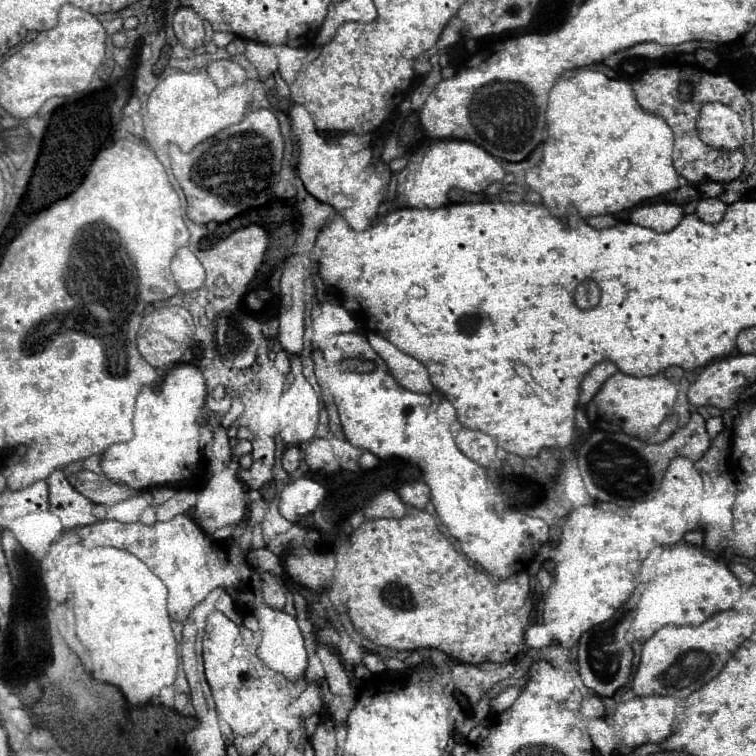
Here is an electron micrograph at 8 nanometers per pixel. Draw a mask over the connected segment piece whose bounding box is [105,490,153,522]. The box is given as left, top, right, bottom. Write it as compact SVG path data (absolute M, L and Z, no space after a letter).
M139 492L139 496L131 496L119 504L113 504L107 508L105 518L117 520L117 522L137 522L139 514L153 502L151 492Z

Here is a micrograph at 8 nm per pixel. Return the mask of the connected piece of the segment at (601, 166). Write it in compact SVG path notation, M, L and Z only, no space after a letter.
M580 68L565 72L563 77L566 75L567 77L573 78L559 80L559 82L553 86L551 94L549 94L547 112L545 112L545 118L547 118L547 134L549 134L549 136L547 136L547 140L543 142L543 160L541 160L535 168L531 168L531 170L525 174L527 186L533 188L535 192L539 192L541 198L543 198L543 204L547 206L547 210L549 210L553 216L561 218L563 222L567 220L567 216L569 216L571 210L575 210L581 218L599 216L599 214L615 214L615 212L621 212L621 210L627 210L627 208L639 204L641 200L659 196L659 194L669 192L669 190L675 190L675 188L679 186L679 176L677 176L677 172L673 170L673 160L671 160L671 156L673 156L673 130L667 126L667 122L665 122L661 116L655 116L655 114L651 114L651 112L645 112L645 110L637 104L629 80L621 80L621 78L611 80L611 78L607 78L607 76L605 76L603 72L599 72L599 70L581 70L581 72L577 72L579 69Z

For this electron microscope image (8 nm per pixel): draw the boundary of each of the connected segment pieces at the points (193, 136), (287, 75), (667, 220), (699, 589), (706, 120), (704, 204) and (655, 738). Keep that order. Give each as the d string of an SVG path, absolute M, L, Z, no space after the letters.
M171 72L165 76L147 100L147 128L157 144L177 144L183 152L191 152L199 142L215 136L227 126L243 120L249 112L251 96L243 84L219 90L207 72Z
M275 46L273 48L279 60L279 74L283 76L285 82L295 82L301 66L303 66L303 58L305 58L305 50L303 48L291 48L291 46Z
M677 204L641 206L631 214L631 222L657 232L669 232L681 222L681 218L683 218L683 208L679 208Z
M691 544L665 546L653 570L655 574L647 582L647 590L637 604L637 614L631 628L631 634L637 640L647 640L659 628L669 624L701 624L715 612L731 610L743 594L743 586L733 576L727 562L713 558Z
M709 102L701 108L696 128L702 142L723 150L737 150L745 138L741 116L719 102Z
M705 198L699 202L699 208L697 208L697 216L703 218L705 222L719 222L725 214L727 206L717 200L717 198Z
M635 696L617 704L609 723L615 726L623 742L631 748L661 742L671 734L673 712L679 700L675 696Z

